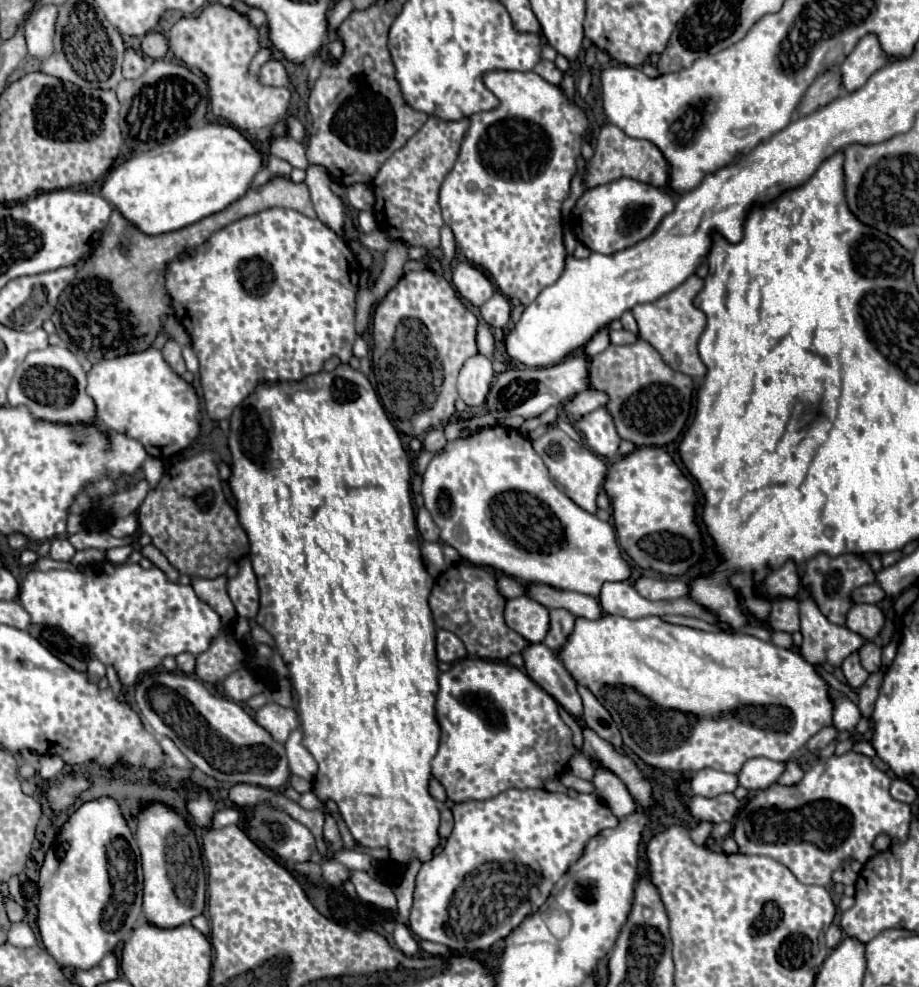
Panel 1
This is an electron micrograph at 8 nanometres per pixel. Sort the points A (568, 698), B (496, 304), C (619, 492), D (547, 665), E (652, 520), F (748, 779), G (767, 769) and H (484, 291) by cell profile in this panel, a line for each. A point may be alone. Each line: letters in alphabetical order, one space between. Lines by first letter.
A D
B
C E
F G
H

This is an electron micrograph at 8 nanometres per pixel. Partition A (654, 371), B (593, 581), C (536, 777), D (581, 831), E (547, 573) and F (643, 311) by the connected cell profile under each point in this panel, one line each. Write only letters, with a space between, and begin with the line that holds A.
A
B E
C
D
F

